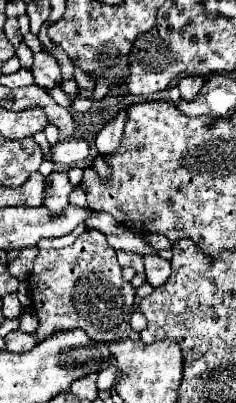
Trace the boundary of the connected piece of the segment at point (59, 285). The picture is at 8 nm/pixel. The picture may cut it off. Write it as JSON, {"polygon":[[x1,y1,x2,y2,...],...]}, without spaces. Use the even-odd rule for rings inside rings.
{"polygon":[[99,230,83,232,71,246,61,250,39,250,33,274,29,276,33,306,39,306,39,342,57,330,81,328,95,342,123,340,131,332,131,312,135,306,135,288,121,276,115,250]]}

